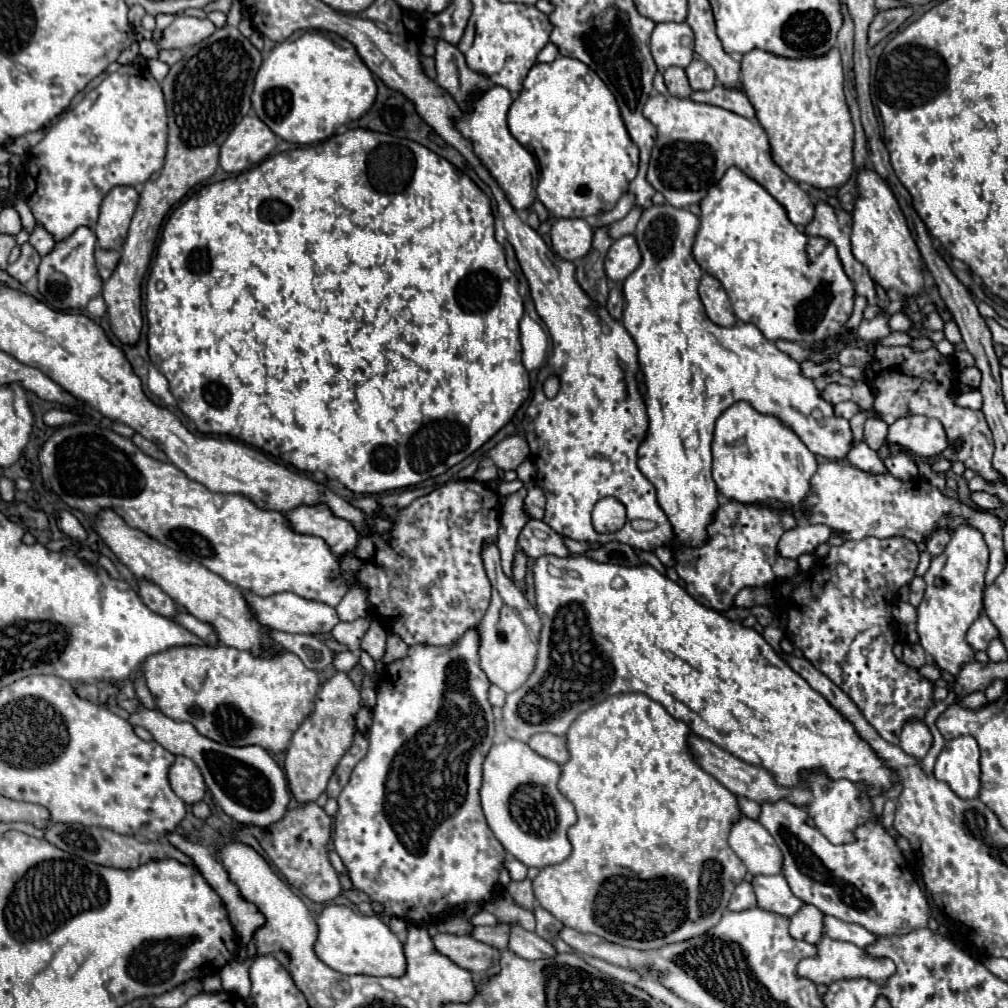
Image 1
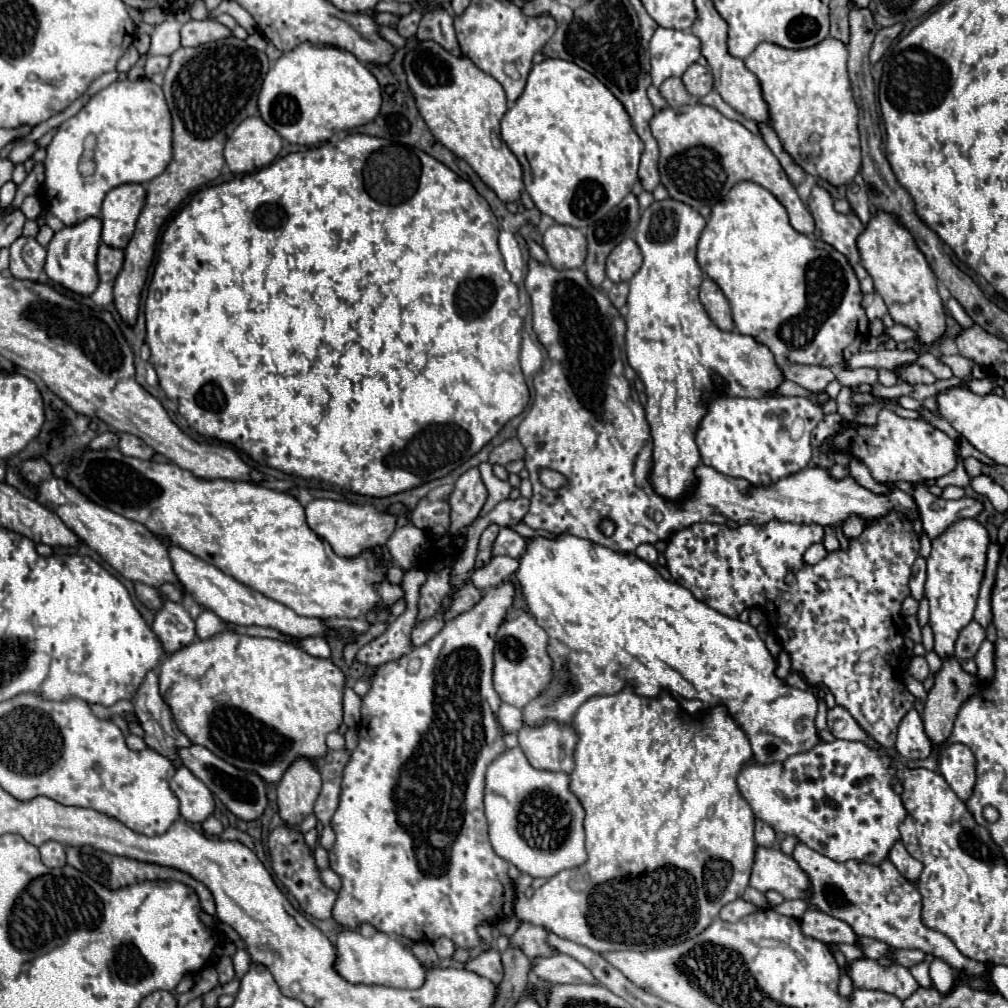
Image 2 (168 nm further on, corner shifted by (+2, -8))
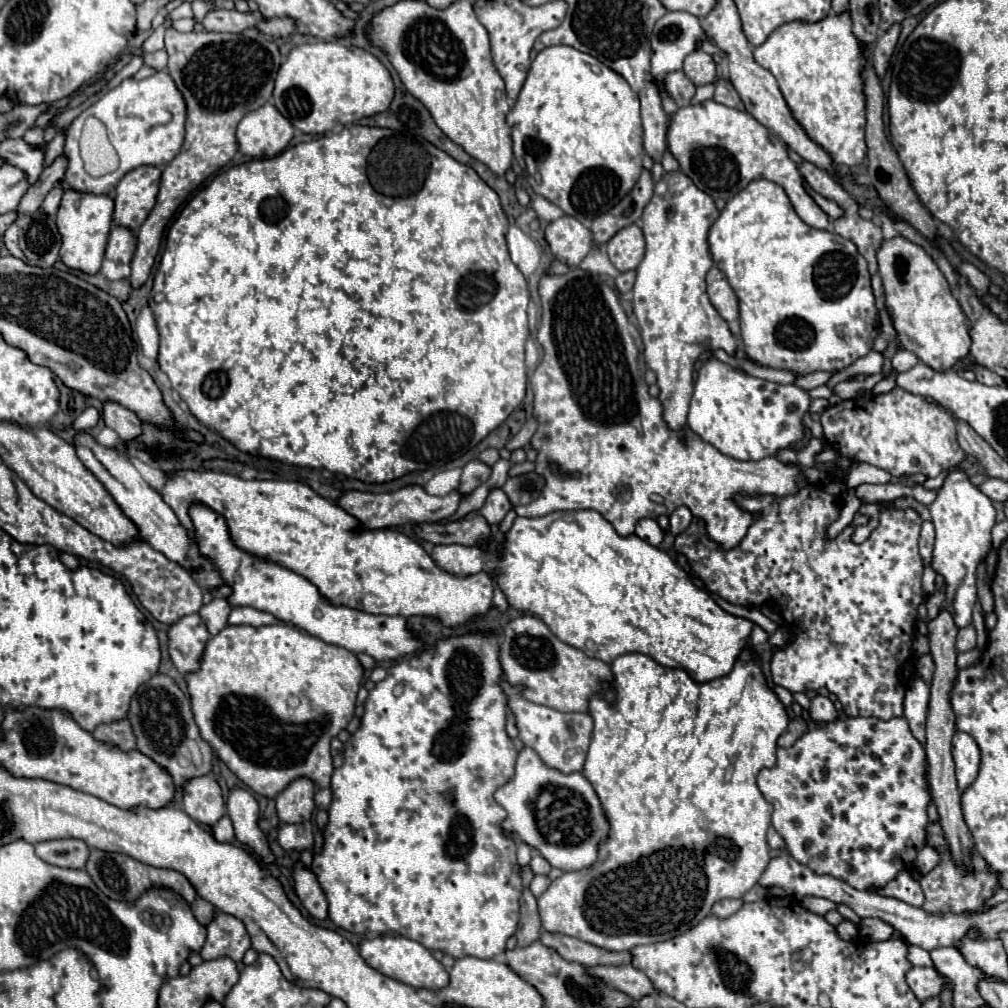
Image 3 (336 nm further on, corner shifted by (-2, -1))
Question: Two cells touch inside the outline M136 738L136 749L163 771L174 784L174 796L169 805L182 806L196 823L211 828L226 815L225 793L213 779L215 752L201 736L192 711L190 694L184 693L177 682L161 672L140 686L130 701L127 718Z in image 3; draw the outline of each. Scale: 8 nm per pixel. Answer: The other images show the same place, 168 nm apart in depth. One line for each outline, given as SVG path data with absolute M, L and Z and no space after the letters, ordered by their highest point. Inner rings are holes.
M161 672L140 686L130 701L127 718L136 738L136 749L143 753L163 771L169 773L174 784L174 796L169 805L180 806L184 784L197 777L213 774L215 752L201 736L192 711L190 694L184 693L177 682Z
M215 775L197 777L184 784L182 808L193 821L211 828L226 815L225 793L213 779Z

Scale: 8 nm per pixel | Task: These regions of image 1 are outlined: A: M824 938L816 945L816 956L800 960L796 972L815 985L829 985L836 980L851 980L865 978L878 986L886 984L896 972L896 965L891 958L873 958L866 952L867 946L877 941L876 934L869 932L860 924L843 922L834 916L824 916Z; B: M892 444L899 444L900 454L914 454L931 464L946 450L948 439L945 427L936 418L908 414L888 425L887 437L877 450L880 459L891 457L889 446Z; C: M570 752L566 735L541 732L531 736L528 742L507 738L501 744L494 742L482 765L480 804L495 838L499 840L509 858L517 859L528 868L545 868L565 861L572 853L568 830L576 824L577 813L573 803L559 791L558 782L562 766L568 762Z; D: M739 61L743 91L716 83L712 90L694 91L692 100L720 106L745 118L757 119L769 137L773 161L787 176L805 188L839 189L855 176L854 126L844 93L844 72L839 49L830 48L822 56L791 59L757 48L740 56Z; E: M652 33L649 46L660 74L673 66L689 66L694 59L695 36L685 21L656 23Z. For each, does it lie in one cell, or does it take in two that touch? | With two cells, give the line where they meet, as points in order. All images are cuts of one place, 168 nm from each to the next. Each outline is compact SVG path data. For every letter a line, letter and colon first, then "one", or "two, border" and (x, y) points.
A: two, border (824, 936), (828, 935), (832, 939), (854, 943), (865, 949)
B: one
C: two, border (526, 742), (537, 753), (552, 759), (561, 767)
D: two, border (743, 90), (755, 110), (756, 118)
E: one

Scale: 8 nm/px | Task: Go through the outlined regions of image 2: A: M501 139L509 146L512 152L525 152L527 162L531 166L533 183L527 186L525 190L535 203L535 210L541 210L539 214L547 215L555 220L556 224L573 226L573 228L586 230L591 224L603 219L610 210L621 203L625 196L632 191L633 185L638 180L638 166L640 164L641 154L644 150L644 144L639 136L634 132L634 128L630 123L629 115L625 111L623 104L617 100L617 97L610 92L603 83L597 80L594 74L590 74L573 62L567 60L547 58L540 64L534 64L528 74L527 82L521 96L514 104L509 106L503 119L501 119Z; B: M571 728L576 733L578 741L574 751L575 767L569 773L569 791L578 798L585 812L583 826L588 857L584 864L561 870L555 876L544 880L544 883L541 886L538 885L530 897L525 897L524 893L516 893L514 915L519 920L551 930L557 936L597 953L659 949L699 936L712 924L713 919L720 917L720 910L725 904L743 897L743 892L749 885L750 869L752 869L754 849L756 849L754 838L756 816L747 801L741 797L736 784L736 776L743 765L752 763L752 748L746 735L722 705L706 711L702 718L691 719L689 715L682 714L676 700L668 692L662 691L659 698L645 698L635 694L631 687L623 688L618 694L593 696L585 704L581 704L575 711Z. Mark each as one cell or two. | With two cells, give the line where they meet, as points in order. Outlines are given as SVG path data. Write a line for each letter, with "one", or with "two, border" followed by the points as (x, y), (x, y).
A: one
B: one

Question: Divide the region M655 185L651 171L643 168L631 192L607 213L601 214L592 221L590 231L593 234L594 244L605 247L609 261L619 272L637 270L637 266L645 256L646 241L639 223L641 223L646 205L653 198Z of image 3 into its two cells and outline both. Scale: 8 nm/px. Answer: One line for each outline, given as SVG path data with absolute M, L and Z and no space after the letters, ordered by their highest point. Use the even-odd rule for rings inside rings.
M643 168L637 183L617 205L592 221L594 244L604 246L620 229L641 223L643 211L653 198L656 182L651 171Z
M641 224L620 229L604 244L609 261L619 272L637 270L646 251L646 241Z

